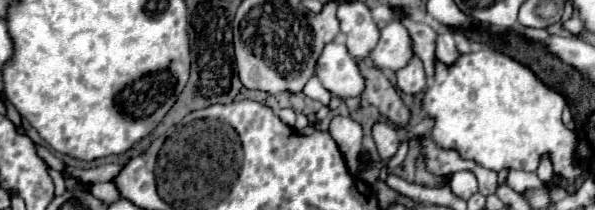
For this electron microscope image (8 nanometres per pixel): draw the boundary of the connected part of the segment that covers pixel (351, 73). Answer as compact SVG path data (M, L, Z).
M331 42L325 46L315 74L335 96L359 98L365 92L365 78L359 70L359 64L355 58L351 58L343 42Z

